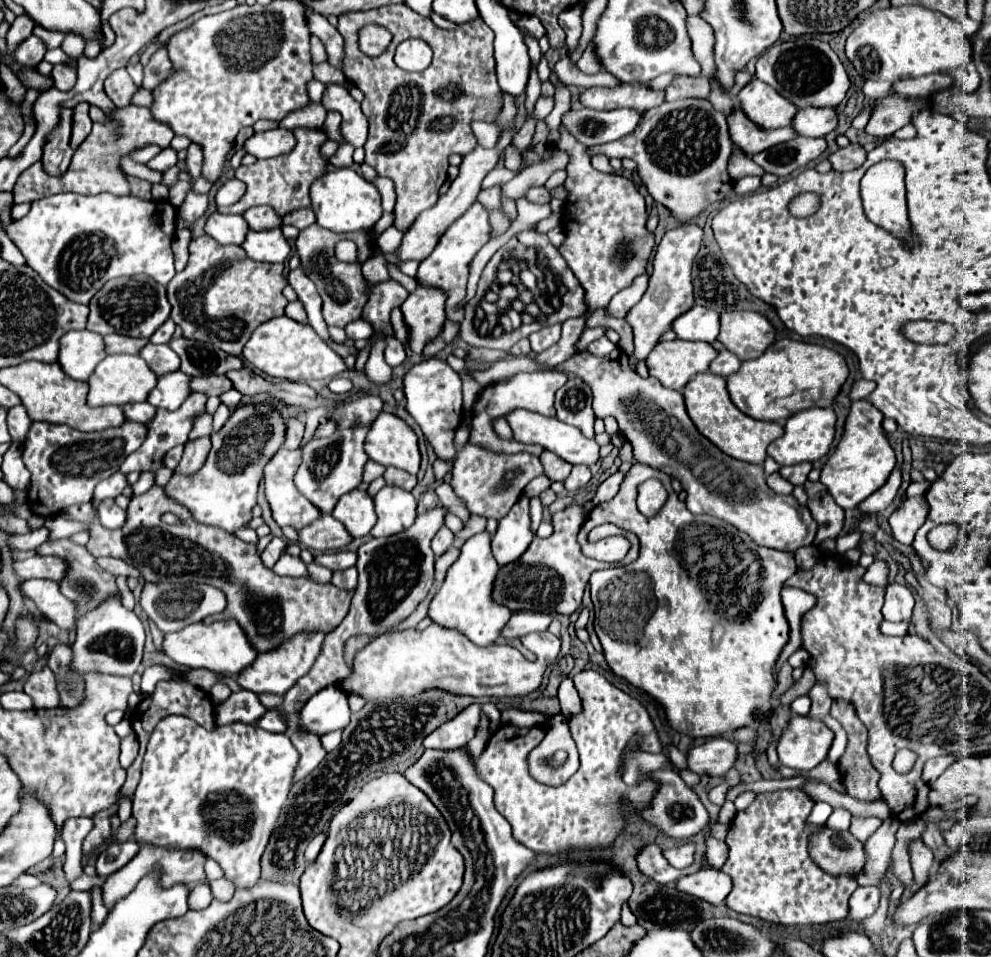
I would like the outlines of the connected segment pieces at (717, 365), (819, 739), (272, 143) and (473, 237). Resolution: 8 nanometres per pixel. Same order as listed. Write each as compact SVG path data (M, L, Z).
M722 350L722 352L716 356L714 364L710 364L710 372L712 372L712 374L718 374L718 376L722 376L722 378L728 378L728 376L734 374L740 366L742 366L742 360L740 360L738 356L730 354L730 350Z
M792 716L778 742L780 762L802 774L826 760L834 732L810 716Z
M276 128L276 130L266 130L260 134L254 134L244 144L244 148L250 154L254 154L256 158L276 158L276 156L292 152L294 144L296 144L296 140L290 130Z
M474 202L468 212L458 218L440 238L438 246L434 252L420 262L416 280L422 286L428 288L440 288L446 292L446 316L448 320L460 324L464 320L464 308L460 306L462 300L466 298L466 282L468 282L468 266L476 252L488 242L488 232L490 232L490 222L488 222L488 212L482 208L480 202Z

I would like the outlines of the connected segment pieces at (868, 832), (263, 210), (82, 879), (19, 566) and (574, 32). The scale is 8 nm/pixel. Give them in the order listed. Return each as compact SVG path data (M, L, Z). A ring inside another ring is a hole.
M874 816L872 818L852 818L850 834L856 836L858 840L866 840L866 838L870 838L878 830L880 824L882 824L882 820L874 818Z
M254 206L244 214L244 218L252 230L270 230L282 226L282 218L274 214L270 206Z
M83 873L80 877L78 877L70 884L70 887L72 890L89 891L93 887L101 887L106 879L107 877L104 876L91 877Z
M32 556L26 560L14 562L14 572L20 580L28 578L52 578L58 582L58 578L64 576L66 564L60 564L60 558L54 556Z
M582 6L568 8L566 12L562 12L558 22L562 30L566 32L566 44L568 44L568 54L570 54L578 46L578 40L582 34Z

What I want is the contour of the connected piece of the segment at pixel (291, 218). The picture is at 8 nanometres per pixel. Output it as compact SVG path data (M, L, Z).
M302 208L302 210L298 210L298 212L290 212L290 214L286 214L284 216L284 224L292 224L292 226L296 226L296 228L306 228L306 226L310 226L310 224L314 224L316 222L316 216L314 216L314 212L310 210L310 208Z

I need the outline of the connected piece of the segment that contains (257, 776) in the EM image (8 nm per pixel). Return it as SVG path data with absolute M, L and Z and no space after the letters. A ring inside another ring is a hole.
M166 716L158 722L158 726L154 728L154 734L150 736L148 742L148 750L144 756L144 764L142 764L142 778L140 784L136 786L134 792L134 804L132 804L132 818L136 820L136 828L134 828L134 840L138 844L150 844L150 846L162 846L162 848L178 848L178 850L198 850L202 854L206 854L206 858L212 858L220 864L220 868L224 870L224 878L234 882L236 888L250 888L258 882L260 878L260 856L268 844L268 838L274 830L274 824L278 820L280 808L286 802L286 796L292 788L292 778L294 778L294 768L298 764L298 752L292 746L290 738L286 734L274 734L274 732L266 732L262 728L258 728L256 724L228 724L228 726L218 726L214 730L206 730L200 724L196 724L194 720L186 718L186 716Z

